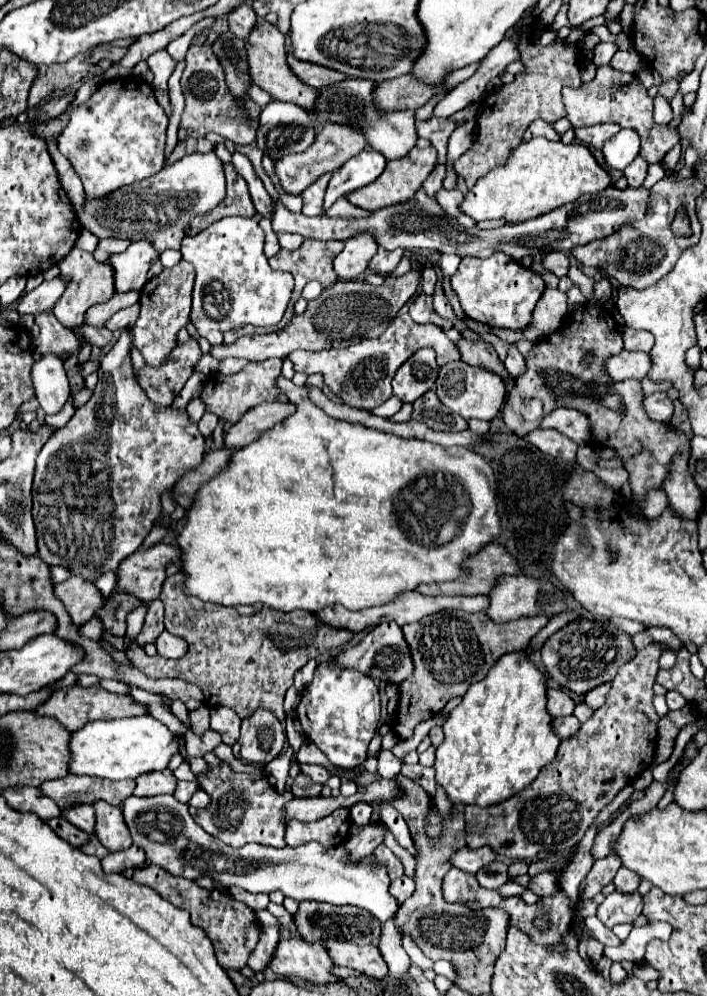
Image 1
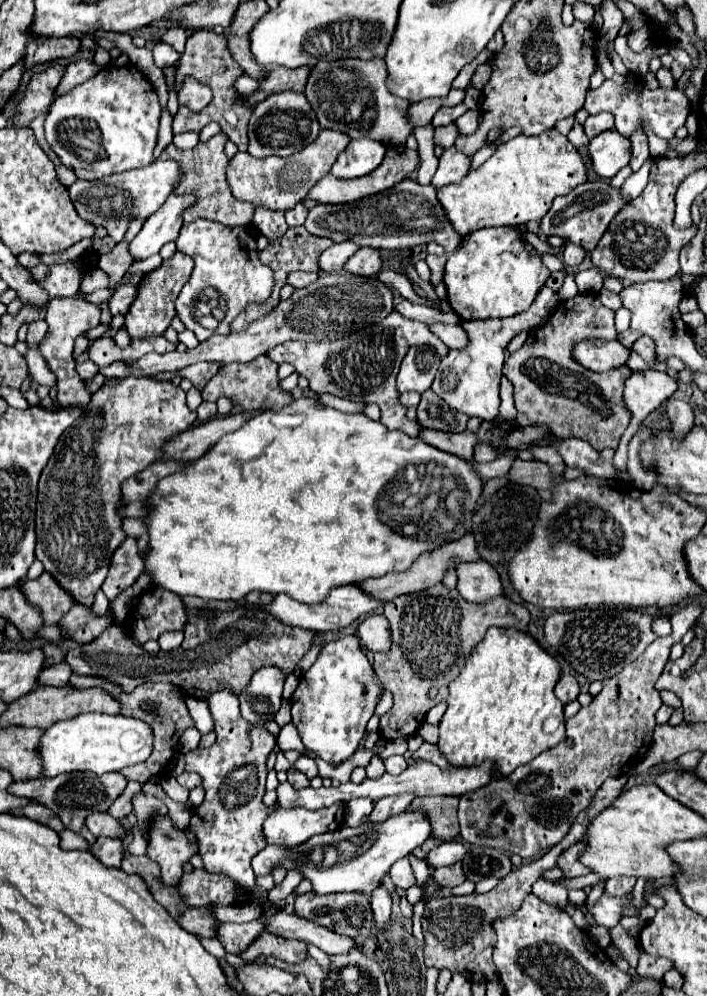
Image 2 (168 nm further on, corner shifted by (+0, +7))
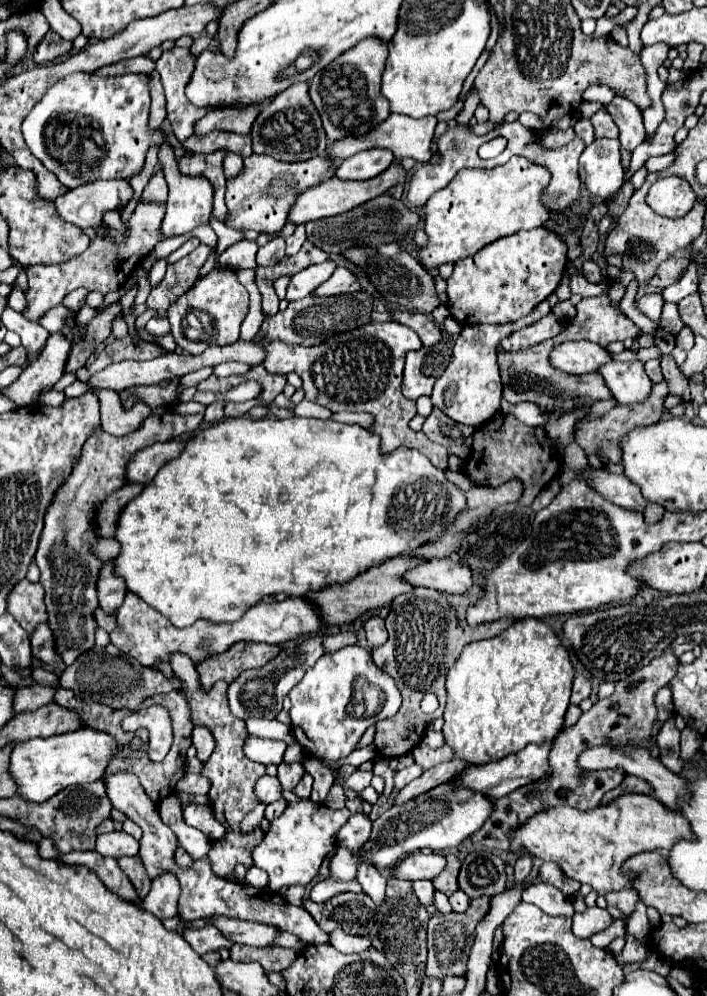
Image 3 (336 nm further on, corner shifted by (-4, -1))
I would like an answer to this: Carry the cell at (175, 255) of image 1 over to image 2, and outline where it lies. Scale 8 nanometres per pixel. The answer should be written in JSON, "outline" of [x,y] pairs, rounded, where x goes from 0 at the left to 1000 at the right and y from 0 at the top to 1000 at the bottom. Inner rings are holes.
{"outline":[[[219,255],[202,262],[198,263],[188,263],[184,269],[177,274],[175,278],[173,279],[173,283],[177,284],[184,280],[184,278],[194,272],[201,272],[204,275],[223,269],[231,263],[229,258],[226,255]]]}

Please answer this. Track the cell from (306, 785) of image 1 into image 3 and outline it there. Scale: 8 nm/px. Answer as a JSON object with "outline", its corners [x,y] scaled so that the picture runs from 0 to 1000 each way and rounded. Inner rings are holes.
{"outline":[[[416,765],[416,767],[396,767],[393,769],[393,781],[396,781],[396,787],[402,793],[416,793],[421,789],[421,785],[427,783],[430,779],[430,771],[424,765]]]}

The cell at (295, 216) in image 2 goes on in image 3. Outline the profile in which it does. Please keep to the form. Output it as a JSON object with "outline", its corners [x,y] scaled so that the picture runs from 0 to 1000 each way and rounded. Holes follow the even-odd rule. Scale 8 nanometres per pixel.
{"outline":[[[419,231],[413,237],[407,237],[405,239],[405,257],[419,255],[427,249],[430,241],[433,241],[433,233],[430,231]]]}

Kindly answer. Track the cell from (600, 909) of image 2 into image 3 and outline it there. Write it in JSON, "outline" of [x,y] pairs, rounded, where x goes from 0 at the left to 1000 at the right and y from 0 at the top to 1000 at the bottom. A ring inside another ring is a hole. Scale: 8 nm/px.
{"outline":[[[829,912],[826,916],[815,916],[812,918],[812,928],[809,928],[809,936],[818,940],[818,942],[835,942],[837,938],[846,938],[851,934],[857,934],[868,922],[860,918],[860,914],[854,912]]]}

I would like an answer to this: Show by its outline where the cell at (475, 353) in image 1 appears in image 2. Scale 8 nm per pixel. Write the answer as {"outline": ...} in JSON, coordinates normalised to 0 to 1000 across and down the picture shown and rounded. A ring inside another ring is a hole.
{"outline":[[[608,325],[611,335],[617,335],[634,349],[653,349],[659,347],[659,333],[651,327],[631,327],[631,325]]]}

